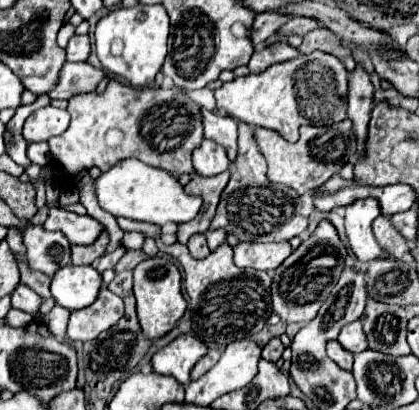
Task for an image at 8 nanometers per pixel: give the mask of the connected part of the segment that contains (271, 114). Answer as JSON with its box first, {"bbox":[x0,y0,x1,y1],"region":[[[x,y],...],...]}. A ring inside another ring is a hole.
{"bbox":[215,52,347,142],"region":[[[313,52],[289,62],[273,64],[261,74],[225,82],[215,90],[217,108],[241,122],[261,126],[295,142],[303,124],[331,126],[347,118],[347,70],[331,54]]]}

